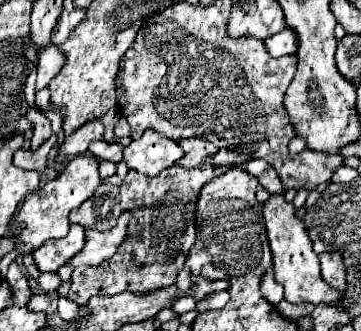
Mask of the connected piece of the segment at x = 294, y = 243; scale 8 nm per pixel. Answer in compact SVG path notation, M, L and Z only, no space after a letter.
M272 193L270 199L262 205L264 211L264 221L266 221L266 231L270 239L270 249L272 249L272 259L274 259L274 273L276 281L282 283L284 287L284 299L288 303L300 303L300 301L310 301L310 303L326 303L334 305L338 299L344 297L342 291L336 291L328 287L328 283L322 281L320 277L320 261L318 255L312 249L312 241L308 237L306 225L302 219L294 215L294 205L284 199L284 195Z

